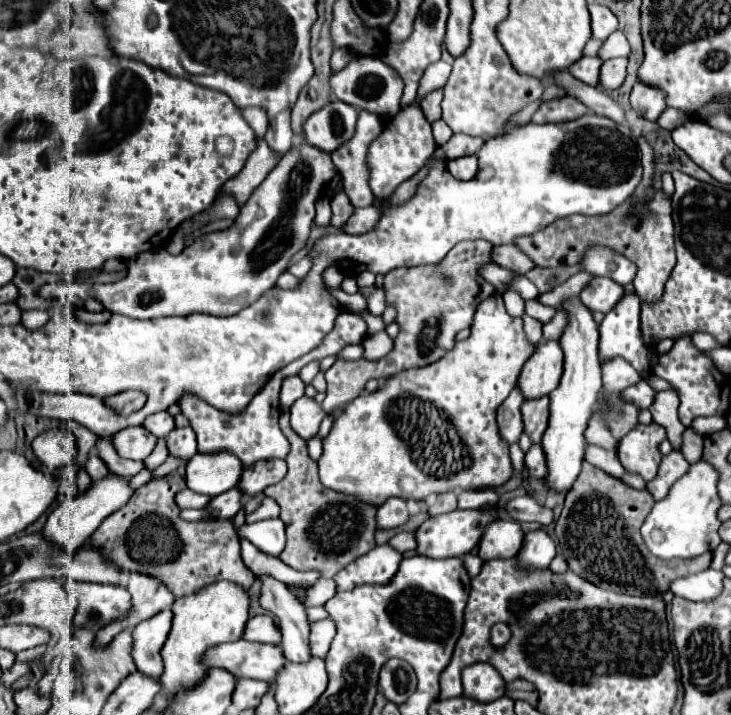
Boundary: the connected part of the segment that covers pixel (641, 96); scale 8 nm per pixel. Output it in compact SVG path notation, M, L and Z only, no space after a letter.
M636 82L630 92L630 106L636 108L640 112L640 116L644 116L646 120L656 122L656 118L666 108L666 102L664 102L664 94L660 90Z

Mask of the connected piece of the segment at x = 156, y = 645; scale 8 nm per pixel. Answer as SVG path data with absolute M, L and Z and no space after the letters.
M166 608L156 616L140 622L132 628L132 660L138 672L152 676L152 680L160 680L164 664L160 658L160 648L166 642L172 624L172 610Z

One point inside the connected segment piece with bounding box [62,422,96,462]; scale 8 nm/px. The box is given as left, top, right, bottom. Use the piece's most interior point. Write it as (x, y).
(85, 439)

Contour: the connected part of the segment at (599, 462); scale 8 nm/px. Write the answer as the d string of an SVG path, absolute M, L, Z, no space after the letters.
M590 444L586 448L586 460L590 464L594 464L596 468L608 472L610 476L620 478L624 474L624 468L622 468L622 464L620 464L620 460L618 460L614 450L606 450L606 448L600 448L596 444Z

